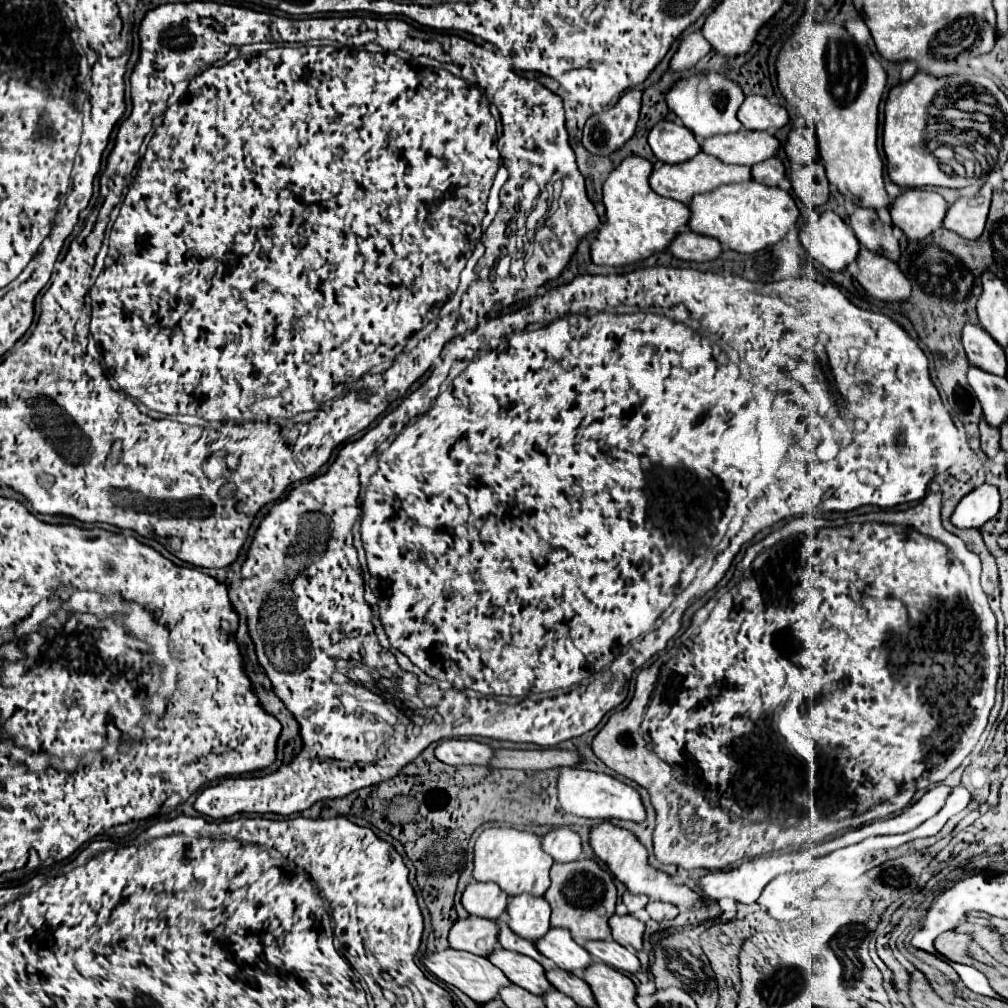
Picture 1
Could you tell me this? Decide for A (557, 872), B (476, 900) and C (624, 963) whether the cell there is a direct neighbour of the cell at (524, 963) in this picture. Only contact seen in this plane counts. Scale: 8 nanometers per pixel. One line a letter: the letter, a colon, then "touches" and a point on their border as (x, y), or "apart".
A: apart
B: apart
C: apart

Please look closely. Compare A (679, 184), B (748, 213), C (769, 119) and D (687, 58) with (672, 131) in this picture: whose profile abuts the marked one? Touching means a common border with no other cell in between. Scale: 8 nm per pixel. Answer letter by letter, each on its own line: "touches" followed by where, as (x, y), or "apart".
A: touches (683, 161)
B: apart
C: apart
D: apart

